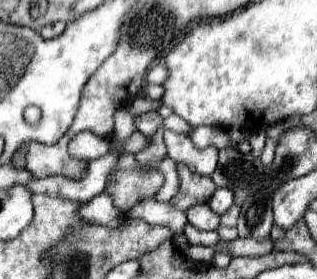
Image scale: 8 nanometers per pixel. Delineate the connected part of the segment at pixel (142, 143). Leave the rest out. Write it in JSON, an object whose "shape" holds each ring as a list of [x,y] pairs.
{"shape":[[[134,131],[132,137],[124,143],[124,153],[138,153],[138,151],[142,151],[146,145],[148,145],[146,135],[142,135],[140,131]]]}

